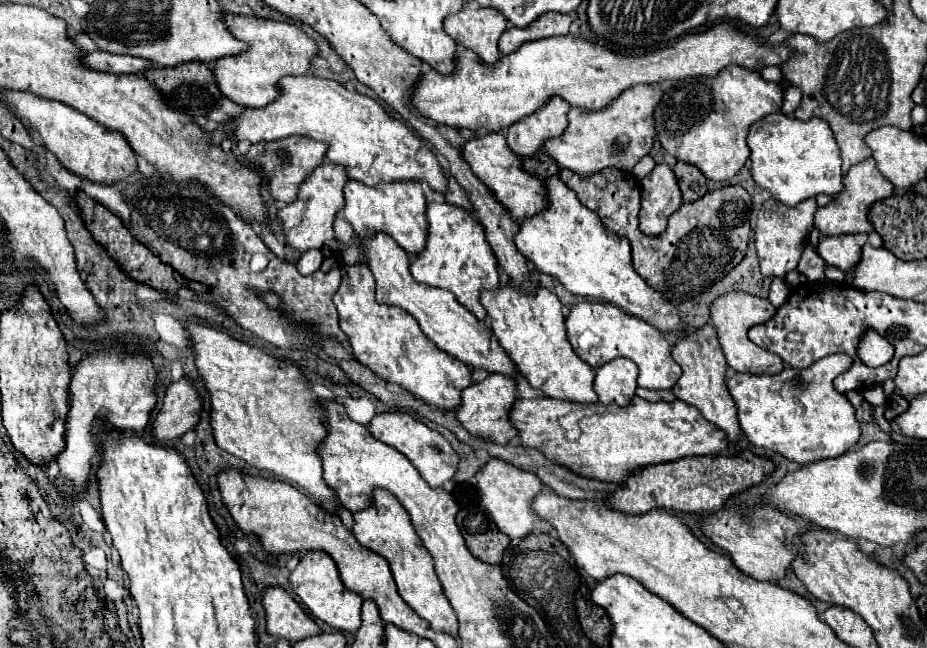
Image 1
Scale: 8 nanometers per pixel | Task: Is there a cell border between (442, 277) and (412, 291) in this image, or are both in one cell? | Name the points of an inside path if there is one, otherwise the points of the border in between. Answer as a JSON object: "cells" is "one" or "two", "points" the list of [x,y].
{"cells":"two","points":[[411,258],[410,272],[418,282],[433,286],[434,288],[449,290],[462,306],[470,310],[478,320],[484,321]]}

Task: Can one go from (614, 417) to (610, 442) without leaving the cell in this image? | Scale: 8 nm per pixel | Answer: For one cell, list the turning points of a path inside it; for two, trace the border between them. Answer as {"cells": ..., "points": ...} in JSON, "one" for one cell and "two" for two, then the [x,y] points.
{"cells":"one","points":[[615,431]]}

